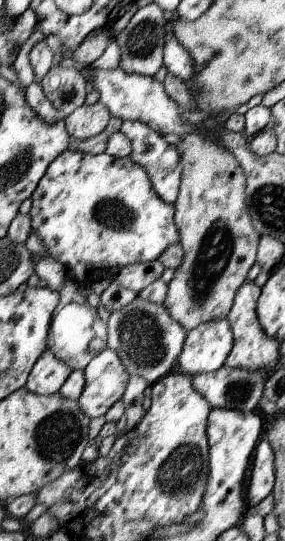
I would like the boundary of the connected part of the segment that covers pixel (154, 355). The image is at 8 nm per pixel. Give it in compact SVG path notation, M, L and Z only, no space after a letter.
M136 298L134 305L113 312L107 322L107 331L107 348L115 349L129 374L142 376L148 386L176 370L187 335L186 329L170 316L163 304L140 298Z

